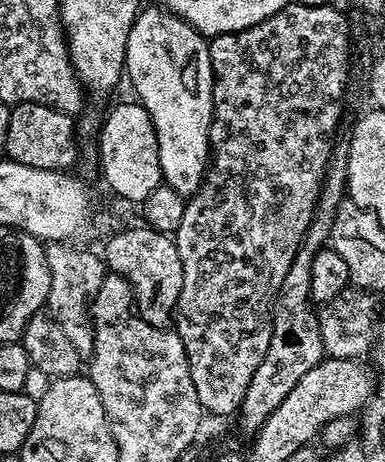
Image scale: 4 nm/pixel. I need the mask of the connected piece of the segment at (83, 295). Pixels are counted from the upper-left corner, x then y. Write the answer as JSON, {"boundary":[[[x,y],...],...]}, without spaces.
{"boundary":[[[65,242],[45,244],[46,264],[50,270],[50,292],[46,298],[46,307],[64,329],[64,337],[72,341],[76,353],[86,361],[94,351],[91,300],[108,274],[108,268],[105,258],[99,252],[97,255],[94,251],[80,251],[68,246],[72,245]]]}

